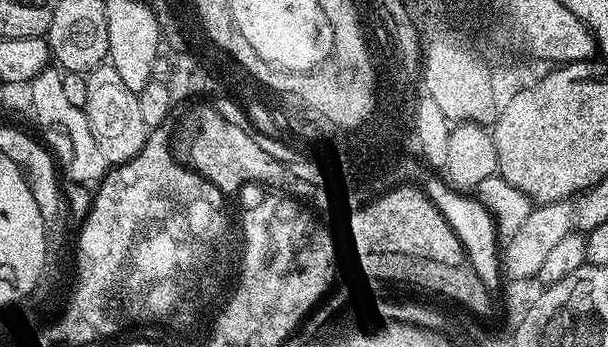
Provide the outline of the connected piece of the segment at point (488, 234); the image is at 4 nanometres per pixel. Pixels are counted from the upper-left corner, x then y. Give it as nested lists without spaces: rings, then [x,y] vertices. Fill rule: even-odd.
[[[444,178],[427,180],[423,183],[423,190],[443,213],[443,217],[465,246],[468,266],[472,268],[473,273],[482,278],[491,289],[500,288],[503,283],[503,259],[499,254],[499,243],[497,247],[497,242],[499,242],[497,224],[493,222],[493,215],[484,203],[472,194],[452,187]]]

